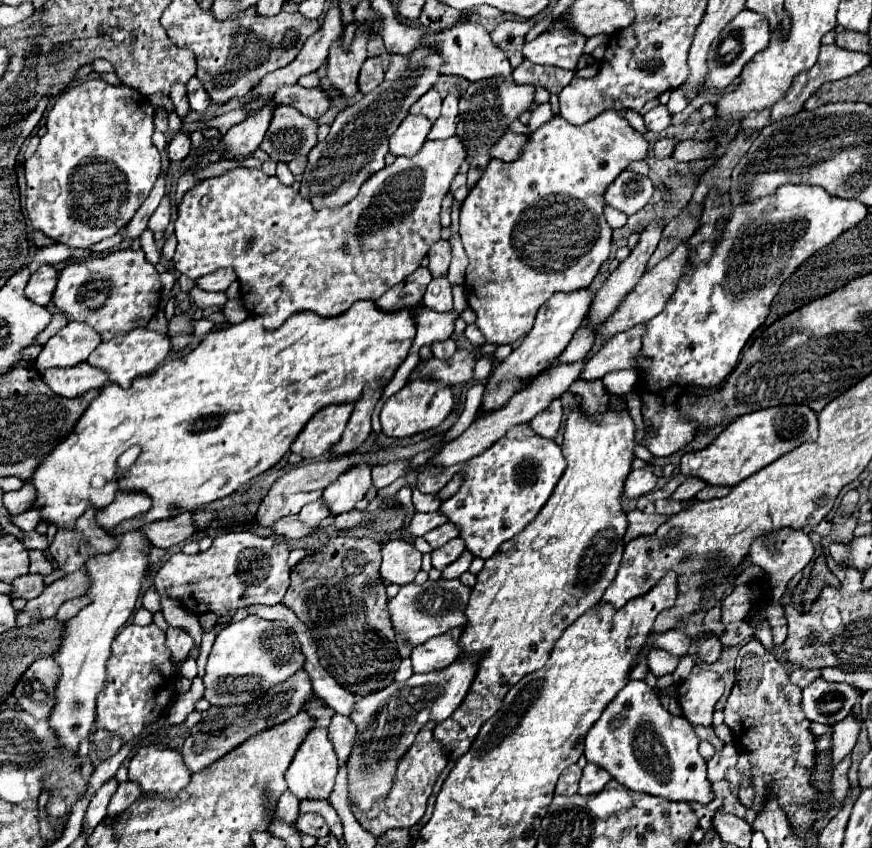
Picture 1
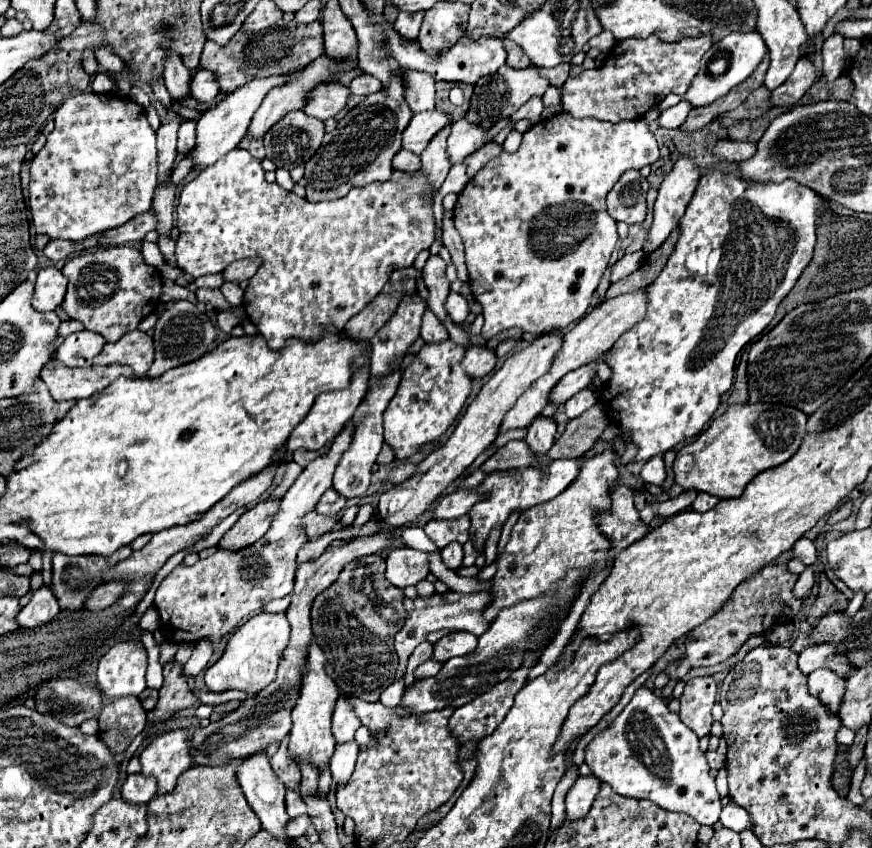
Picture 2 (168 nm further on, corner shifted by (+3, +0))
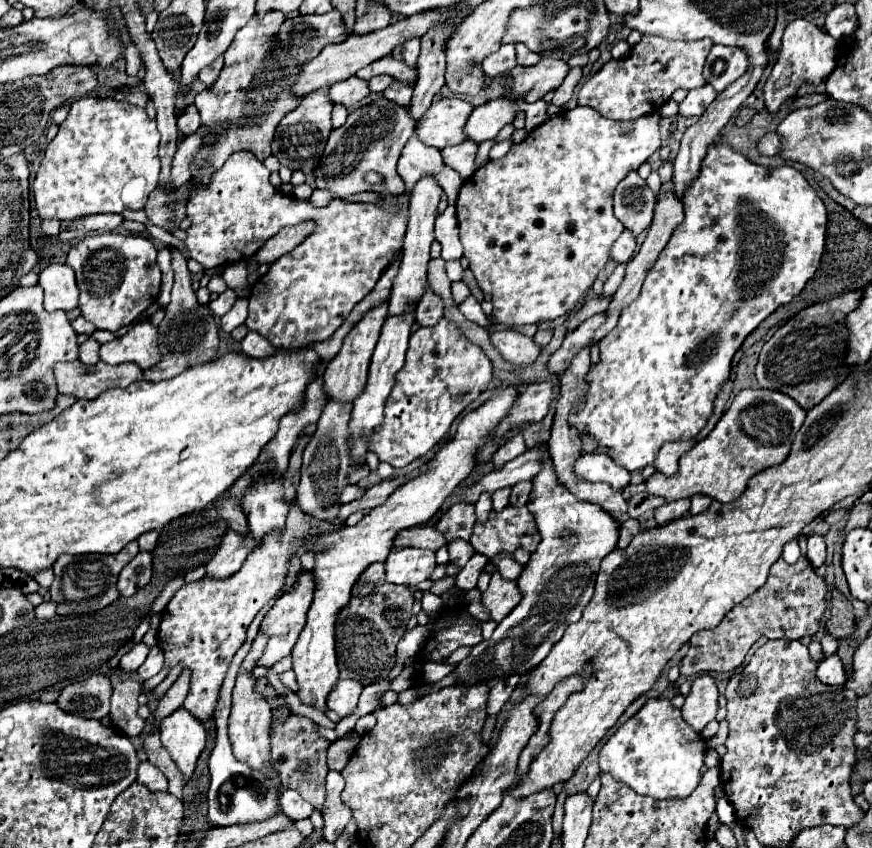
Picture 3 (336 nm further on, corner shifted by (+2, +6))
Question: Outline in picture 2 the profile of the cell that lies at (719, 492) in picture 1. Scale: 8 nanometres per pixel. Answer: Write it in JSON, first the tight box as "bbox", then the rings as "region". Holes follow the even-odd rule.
{"bbox":[692,493,720,513],"region":[[[698,493],[696,501],[692,503],[692,509],[694,509],[694,511],[698,511],[698,513],[704,513],[704,511],[710,511],[712,507],[716,507],[716,503],[718,503],[718,501],[720,501],[720,499],[718,499],[718,497],[714,497],[714,495]]]}

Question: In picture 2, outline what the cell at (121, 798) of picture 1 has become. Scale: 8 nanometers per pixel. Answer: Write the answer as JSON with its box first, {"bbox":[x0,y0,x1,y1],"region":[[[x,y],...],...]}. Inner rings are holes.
{"bbox":[122,773,158,803],"region":[[[142,773],[128,775],[122,785],[122,799],[130,803],[148,803],[158,795],[158,781]]]}

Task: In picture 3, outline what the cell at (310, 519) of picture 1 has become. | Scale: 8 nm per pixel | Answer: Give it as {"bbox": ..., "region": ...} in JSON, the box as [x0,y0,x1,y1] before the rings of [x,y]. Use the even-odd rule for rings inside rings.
{"bbox":[339,485,365,503],"region":[[[347,485],[347,487],[341,491],[339,499],[341,499],[341,503],[349,503],[349,501],[353,501],[353,499],[359,499],[363,493],[365,493],[365,491],[363,491],[359,485]]]}

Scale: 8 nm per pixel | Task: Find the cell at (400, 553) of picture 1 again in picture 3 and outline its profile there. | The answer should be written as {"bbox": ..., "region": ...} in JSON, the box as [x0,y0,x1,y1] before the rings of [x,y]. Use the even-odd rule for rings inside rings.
{"bbox":[385,547,437,587],"region":[[[415,547],[391,549],[385,561],[387,581],[397,583],[397,585],[415,587],[421,581],[429,579],[435,565],[437,565],[435,551],[431,549],[415,549]]]}

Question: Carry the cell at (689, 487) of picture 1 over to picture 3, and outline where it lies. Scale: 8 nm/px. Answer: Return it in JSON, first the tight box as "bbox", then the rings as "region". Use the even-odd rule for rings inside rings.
{"bbox":[655,499,689,525],"region":[[[677,499],[677,501],[669,501],[661,507],[657,507],[655,509],[655,521],[659,525],[665,525],[673,519],[679,519],[679,517],[687,515],[687,513],[689,513],[689,499]]]}

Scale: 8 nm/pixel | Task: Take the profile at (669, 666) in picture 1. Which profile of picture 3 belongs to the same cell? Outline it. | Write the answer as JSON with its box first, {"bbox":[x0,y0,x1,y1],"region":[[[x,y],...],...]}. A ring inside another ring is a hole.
{"bbox":[681,557,827,675],"region":[[[801,557],[795,565],[789,565],[783,559],[775,561],[769,579],[761,589],[735,605],[715,629],[703,629],[691,637],[691,651],[681,661],[681,673],[701,675],[731,671],[743,663],[751,645],[763,635],[767,639],[801,639],[813,635],[819,629],[819,619],[825,611],[825,595],[827,585],[823,577],[815,573],[807,557]]]}

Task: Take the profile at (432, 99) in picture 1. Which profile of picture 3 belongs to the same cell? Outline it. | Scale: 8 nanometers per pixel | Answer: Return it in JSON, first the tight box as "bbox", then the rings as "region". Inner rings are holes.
{"bbox":[355,55,417,85],"region":[[[389,55],[383,57],[383,59],[373,61],[373,63],[367,65],[365,69],[359,69],[355,75],[357,75],[359,79],[369,81],[371,77],[381,75],[381,71],[387,73],[387,75],[391,75],[391,77],[395,77],[395,79],[399,79],[399,81],[403,81],[403,83],[407,83],[407,85],[415,83],[415,79],[417,79],[417,67],[411,67],[411,65],[407,65],[405,61],[397,61],[397,59],[389,57]]]}

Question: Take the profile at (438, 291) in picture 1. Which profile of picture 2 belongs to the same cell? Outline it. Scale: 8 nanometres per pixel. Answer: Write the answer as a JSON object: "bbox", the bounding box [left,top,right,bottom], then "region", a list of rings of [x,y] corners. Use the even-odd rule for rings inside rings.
{"bbox":[446,293,470,325],"region":[[[450,293],[448,295],[448,301],[446,301],[446,309],[448,309],[448,315],[452,317],[452,321],[456,321],[458,325],[462,325],[470,313],[468,309],[468,301],[460,295],[460,293]]]}

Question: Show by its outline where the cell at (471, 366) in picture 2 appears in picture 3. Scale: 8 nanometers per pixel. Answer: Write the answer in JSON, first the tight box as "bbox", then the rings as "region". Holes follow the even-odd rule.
{"bbox":[491,329,541,365],"region":[[[513,329],[491,333],[491,343],[511,365],[531,365],[541,351],[541,347],[535,345],[531,337],[521,335]]]}

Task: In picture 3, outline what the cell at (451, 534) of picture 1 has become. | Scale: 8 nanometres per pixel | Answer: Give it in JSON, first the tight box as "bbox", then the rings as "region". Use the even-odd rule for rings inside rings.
{"bbox":[435,503,475,541],"region":[[[457,503],[451,509],[447,509],[439,521],[435,523],[435,529],[445,535],[447,541],[453,539],[465,539],[469,541],[471,531],[475,525],[475,511],[469,503]]]}

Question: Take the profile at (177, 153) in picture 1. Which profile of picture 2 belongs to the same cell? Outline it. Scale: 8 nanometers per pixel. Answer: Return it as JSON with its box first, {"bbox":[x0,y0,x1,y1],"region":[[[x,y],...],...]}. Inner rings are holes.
{"bbox":[178,121,196,155],"region":[[[184,121],[178,131],[178,153],[182,153],[182,155],[190,153],[194,143],[196,143],[196,123]]]}

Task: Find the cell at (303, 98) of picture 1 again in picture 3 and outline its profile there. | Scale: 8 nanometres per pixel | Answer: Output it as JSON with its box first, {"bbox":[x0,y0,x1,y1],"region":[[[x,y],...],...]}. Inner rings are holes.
{"bbox":[329,77,369,107],"region":[[[349,77],[345,81],[339,81],[339,83],[331,85],[331,89],[329,89],[331,101],[339,103],[343,107],[351,107],[351,105],[359,103],[365,95],[369,95],[367,81],[361,81],[357,77]]]}

